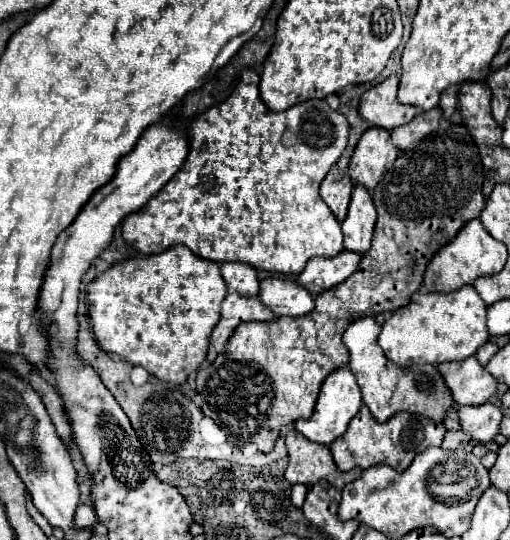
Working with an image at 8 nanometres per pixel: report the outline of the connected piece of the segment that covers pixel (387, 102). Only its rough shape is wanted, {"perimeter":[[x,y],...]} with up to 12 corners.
{"perimeter":[[397,75],[361,95],[359,115],[385,129],[409,123],[413,105],[397,103]]}

